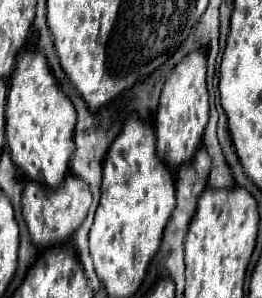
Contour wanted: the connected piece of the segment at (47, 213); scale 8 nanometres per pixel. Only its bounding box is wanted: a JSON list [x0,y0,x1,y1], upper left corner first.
[22,173,92,249]

